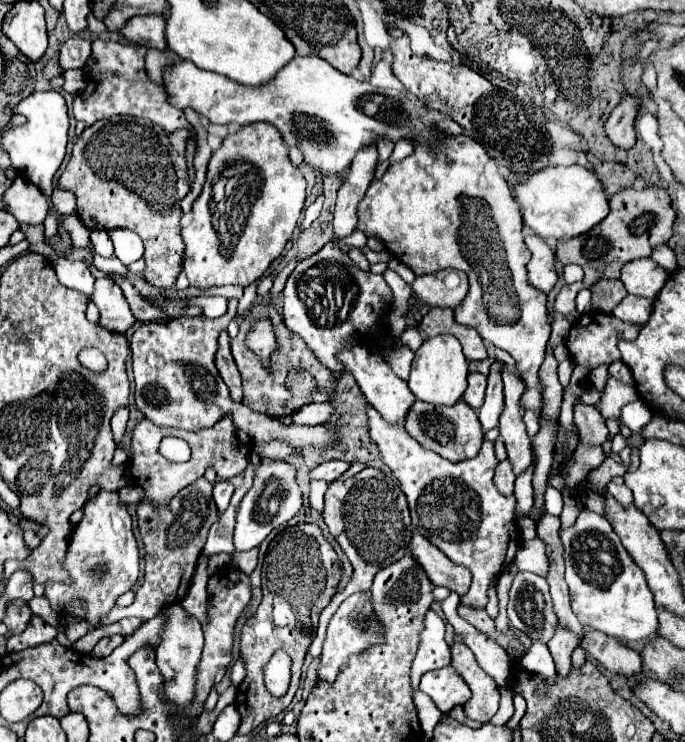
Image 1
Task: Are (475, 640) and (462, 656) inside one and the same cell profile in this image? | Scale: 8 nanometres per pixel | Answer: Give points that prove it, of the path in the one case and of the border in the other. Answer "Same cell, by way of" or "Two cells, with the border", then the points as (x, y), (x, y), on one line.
Two cells, with the border (463, 645), (473, 651), (481, 668), (495, 679), (500, 688)

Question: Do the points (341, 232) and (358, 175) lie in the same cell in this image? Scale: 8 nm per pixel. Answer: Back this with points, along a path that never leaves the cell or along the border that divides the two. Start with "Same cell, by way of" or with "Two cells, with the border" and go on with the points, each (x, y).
Same cell, by way of (349, 211)

